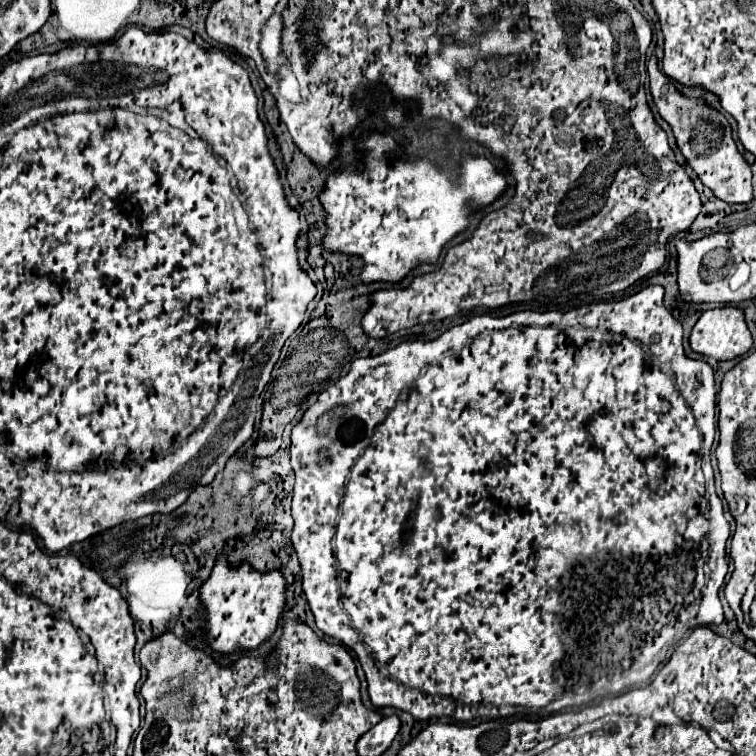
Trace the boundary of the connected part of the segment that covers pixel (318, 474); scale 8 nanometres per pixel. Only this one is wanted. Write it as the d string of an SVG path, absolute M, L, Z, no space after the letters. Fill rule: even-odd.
M649 285L639 293L621 299L576 306L563 313L561 310L546 312L517 311L507 317L492 317L490 314L476 314L469 321L451 327L433 341L403 341L393 349L383 351L381 355L357 359L351 365L351 371L339 379L335 385L325 389L319 399L305 411L303 419L291 429L291 467L295 474L293 489L293 547L297 551L303 575L303 593L315 615L317 627L331 639L341 641L347 649L357 655L365 677L369 699L375 707L395 707L409 711L415 719L433 719L433 717L451 717L459 723L497 719L497 709L503 705L511 707L545 707L557 699L559 709L563 707L583 707L593 699L621 693L633 687L639 687L649 681L659 663L667 657L667 651L681 643L681 639L695 627L701 625L719 625L723 621L723 607L719 601L719 587L725 581L729 559L725 553L725 541L729 537L729 523L723 517L723 503L715 493L715 477L711 466L711 447L715 439L715 381L713 369L705 361L689 359L683 351L683 329L681 323L665 309L663 305L665 289L661 285Z

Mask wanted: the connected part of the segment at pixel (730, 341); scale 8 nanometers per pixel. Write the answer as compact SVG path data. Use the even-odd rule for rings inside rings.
M725 305L709 309L699 317L689 343L695 353L725 361L745 355L753 345L753 339L747 329L743 309Z

